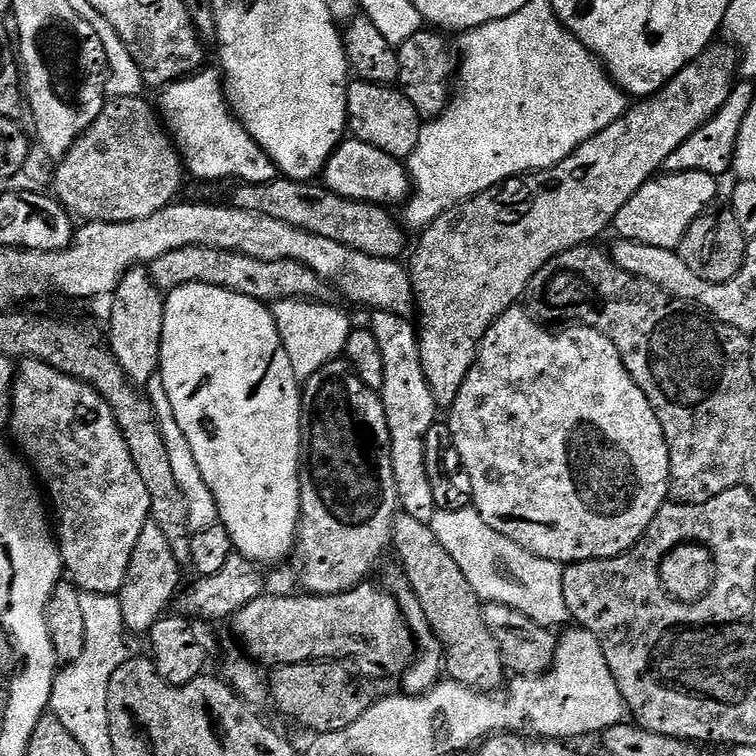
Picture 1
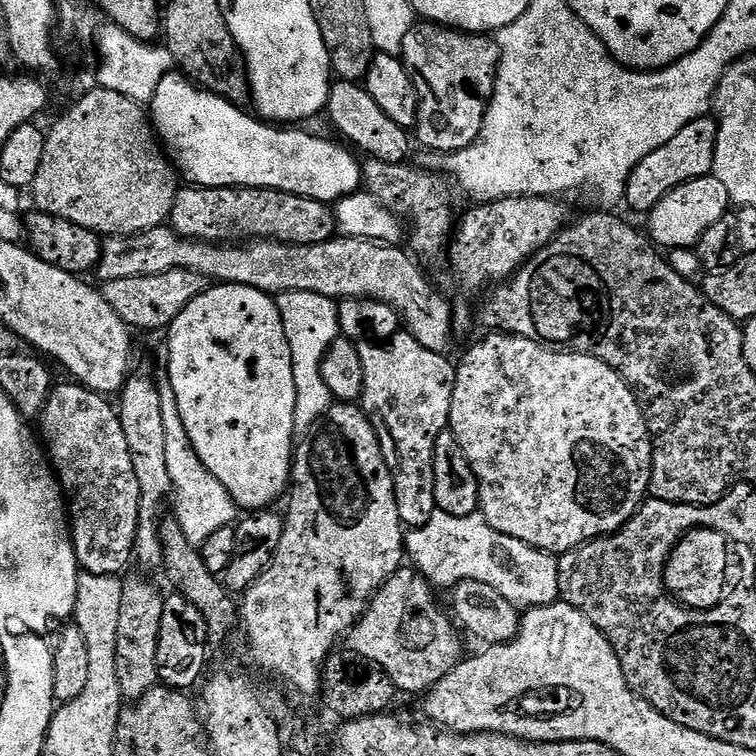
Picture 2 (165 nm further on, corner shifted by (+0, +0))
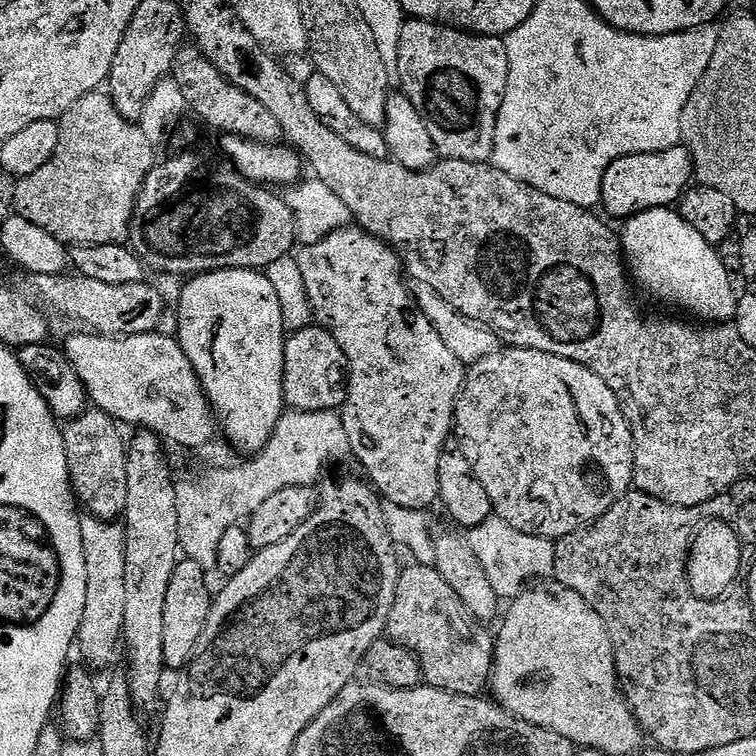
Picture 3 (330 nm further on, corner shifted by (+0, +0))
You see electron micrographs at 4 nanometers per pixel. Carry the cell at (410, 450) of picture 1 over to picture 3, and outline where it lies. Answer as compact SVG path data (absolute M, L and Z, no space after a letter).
M349 226L330 233L326 238L319 240L317 244L301 247L295 253L295 258L298 262L298 267L302 270L302 279L306 282L306 294L310 298L315 323L330 332L338 342L338 346L342 346L344 359L348 365L350 373L348 397L344 399L342 415L351 455L356 455L357 462L364 467L365 473L363 472L363 475L367 477L372 487L387 503L402 506L406 510L418 510L419 512L431 509L431 504L435 505L440 498L440 491L438 490L438 458L444 453L444 449L454 432L456 404L460 401L460 392L464 389L466 365L458 362L458 357L446 347L446 342L442 342L442 334L438 334L438 330L432 325L430 318L426 318L426 314L420 312L419 306L416 305L416 298L412 295L411 287L407 283L404 285L406 273L404 265L400 262L400 257L383 240L379 240L376 236L369 236L359 226Z

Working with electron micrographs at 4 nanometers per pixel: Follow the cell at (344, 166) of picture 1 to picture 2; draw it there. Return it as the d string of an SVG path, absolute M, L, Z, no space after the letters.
M179 70L170 71L162 78L150 101L150 119L156 135L179 175L189 185L198 188L273 188L314 198L326 205L361 191L362 164L359 159L356 161L357 153L351 147L335 144L324 136L299 132L301 129L296 126L277 126L255 115L247 116L244 111L243 107L192 83Z

